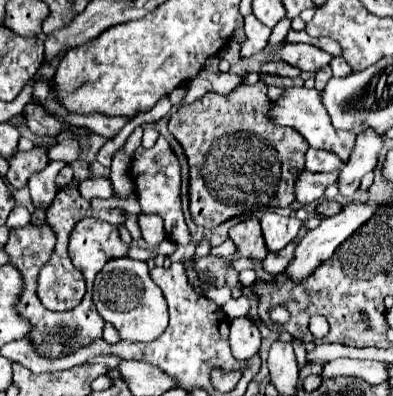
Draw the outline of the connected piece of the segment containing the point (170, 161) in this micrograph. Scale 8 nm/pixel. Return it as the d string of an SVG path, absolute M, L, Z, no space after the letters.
M160 137L152 149L138 147L134 153L132 165L130 165L130 175L136 185L136 195L140 197L142 211L162 215L168 239L176 245L188 245L190 231L186 227L184 213L182 213L182 201L180 201L180 165L178 165L178 159L172 153L168 141L164 137Z

